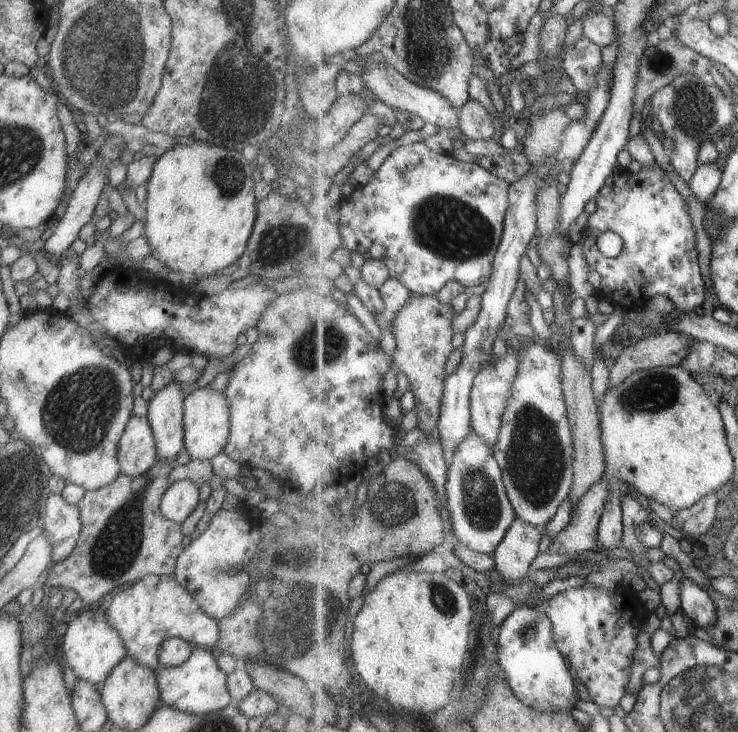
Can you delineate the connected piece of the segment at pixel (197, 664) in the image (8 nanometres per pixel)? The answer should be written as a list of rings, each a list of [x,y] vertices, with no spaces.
[[[193,647],[191,654],[177,667],[158,666],[156,683],[163,705],[172,706],[183,712],[202,715],[227,706],[232,702],[226,687],[226,675],[215,663],[216,654],[204,647]]]

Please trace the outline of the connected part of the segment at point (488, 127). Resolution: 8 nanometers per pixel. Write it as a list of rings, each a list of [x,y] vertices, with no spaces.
[[[469,99],[469,102],[460,108],[459,128],[466,144],[471,140],[491,140],[495,136],[493,116],[479,100]]]

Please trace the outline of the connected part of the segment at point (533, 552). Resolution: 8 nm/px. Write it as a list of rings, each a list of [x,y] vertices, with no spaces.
[[[519,517],[507,529],[505,538],[493,552],[495,569],[505,584],[517,584],[531,574],[529,566],[539,556],[539,540],[544,533],[544,527],[533,526]]]

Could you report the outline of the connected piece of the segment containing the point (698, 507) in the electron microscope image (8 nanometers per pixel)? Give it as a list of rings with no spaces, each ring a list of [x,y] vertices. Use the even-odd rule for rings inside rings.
[[[711,491],[693,506],[675,512],[676,520],[673,516],[673,521],[676,522],[671,527],[674,529],[682,528],[683,532],[686,532],[689,536],[696,537],[709,532],[715,524],[718,503],[717,494],[715,491]]]

